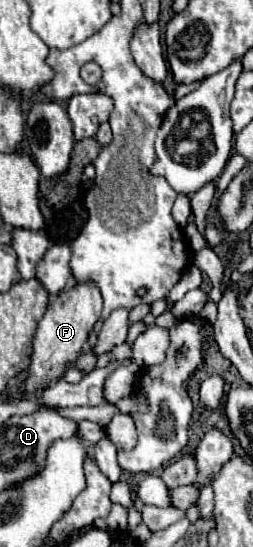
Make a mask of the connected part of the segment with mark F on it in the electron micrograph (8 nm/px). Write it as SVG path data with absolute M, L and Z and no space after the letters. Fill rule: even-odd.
M78 282L70 288L64 288L58 296L54 296L48 304L44 318L38 322L38 330L34 336L34 354L30 362L30 376L22 386L22 392L34 394L46 388L50 382L58 380L66 366L72 366L74 360L82 354L82 348L88 340L88 334L98 320L102 310L102 296L96 282Z

